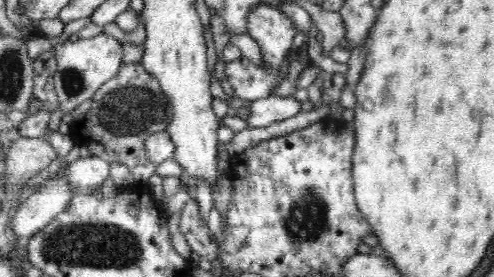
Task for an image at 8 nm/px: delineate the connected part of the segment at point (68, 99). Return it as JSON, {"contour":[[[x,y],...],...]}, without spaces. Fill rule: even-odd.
{"contour":[[[101,32],[94,37],[82,38],[77,41],[67,39],[52,47],[52,50],[57,62],[53,85],[59,105],[57,110],[50,113],[51,119],[49,119],[48,129],[57,131],[65,113],[91,99],[104,83],[117,75],[119,68],[123,65],[123,44],[111,35]]]}

